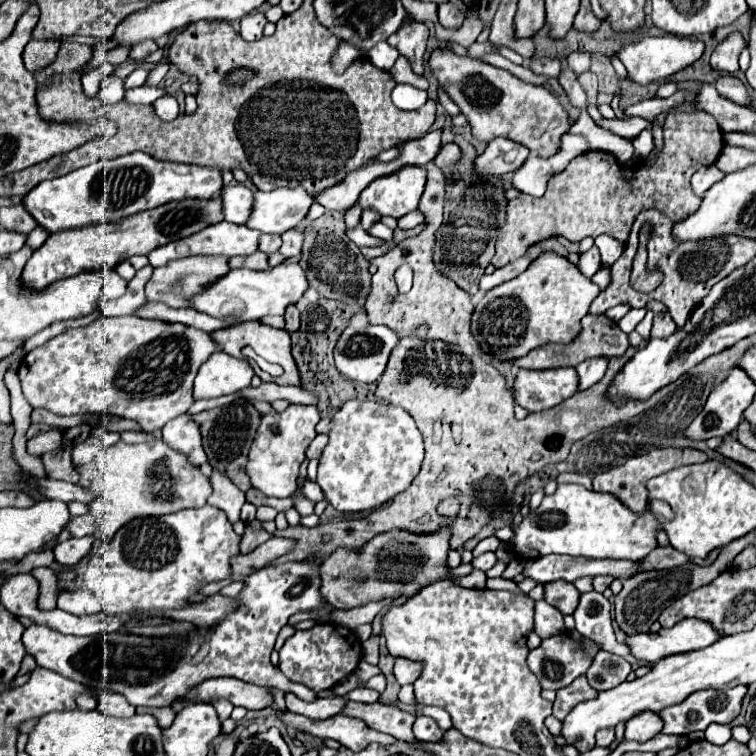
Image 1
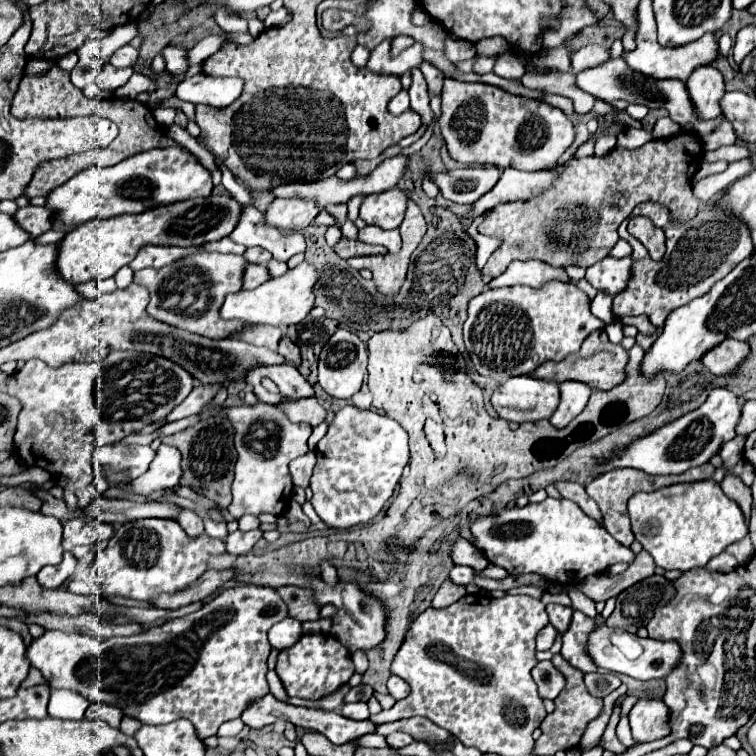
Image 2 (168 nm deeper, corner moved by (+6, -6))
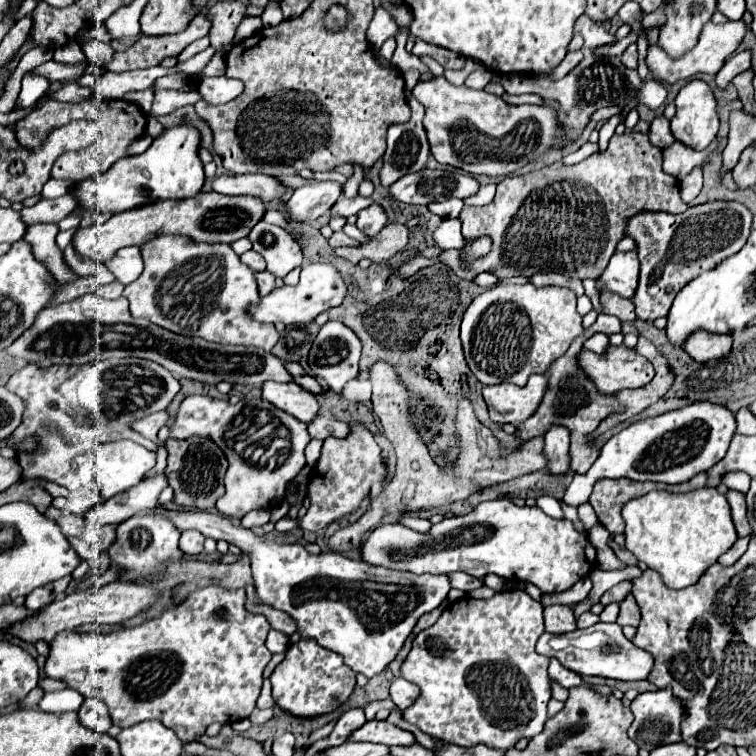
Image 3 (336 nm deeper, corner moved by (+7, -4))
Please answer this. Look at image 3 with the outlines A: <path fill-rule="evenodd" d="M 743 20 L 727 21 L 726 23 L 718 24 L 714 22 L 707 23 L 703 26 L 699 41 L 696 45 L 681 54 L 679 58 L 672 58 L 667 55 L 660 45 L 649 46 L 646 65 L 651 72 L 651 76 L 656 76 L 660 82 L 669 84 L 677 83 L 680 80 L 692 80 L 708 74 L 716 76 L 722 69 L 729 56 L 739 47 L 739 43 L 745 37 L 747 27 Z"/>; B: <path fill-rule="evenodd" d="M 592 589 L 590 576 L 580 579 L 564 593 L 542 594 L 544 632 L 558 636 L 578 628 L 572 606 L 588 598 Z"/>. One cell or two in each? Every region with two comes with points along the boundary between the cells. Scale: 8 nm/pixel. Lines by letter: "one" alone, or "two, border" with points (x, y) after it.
A: one
B: two, border (544, 606), (551, 603), (564, 603), (571, 606)

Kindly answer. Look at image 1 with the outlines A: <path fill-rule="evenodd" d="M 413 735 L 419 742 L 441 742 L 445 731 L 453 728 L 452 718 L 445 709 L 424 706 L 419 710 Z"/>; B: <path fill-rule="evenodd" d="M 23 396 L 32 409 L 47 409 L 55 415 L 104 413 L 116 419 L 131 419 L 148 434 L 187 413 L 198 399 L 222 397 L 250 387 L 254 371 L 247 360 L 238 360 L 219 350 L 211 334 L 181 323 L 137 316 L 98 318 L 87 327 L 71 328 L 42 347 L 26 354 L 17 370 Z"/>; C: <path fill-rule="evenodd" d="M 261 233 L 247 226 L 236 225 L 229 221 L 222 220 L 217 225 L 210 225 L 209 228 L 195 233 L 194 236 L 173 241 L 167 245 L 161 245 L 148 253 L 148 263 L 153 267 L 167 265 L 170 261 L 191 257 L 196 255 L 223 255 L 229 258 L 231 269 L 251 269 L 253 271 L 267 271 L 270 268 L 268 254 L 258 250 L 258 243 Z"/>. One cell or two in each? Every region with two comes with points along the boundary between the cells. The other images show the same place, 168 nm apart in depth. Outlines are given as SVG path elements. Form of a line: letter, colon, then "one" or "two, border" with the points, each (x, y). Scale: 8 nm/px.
A: two, border (419, 713), (430, 716), (444, 731)
B: two, border (218, 350), (200, 366), (194, 377), (192, 397), (195, 400)
C: two, border (257, 250), (245, 256), (235, 255), (229, 258)

